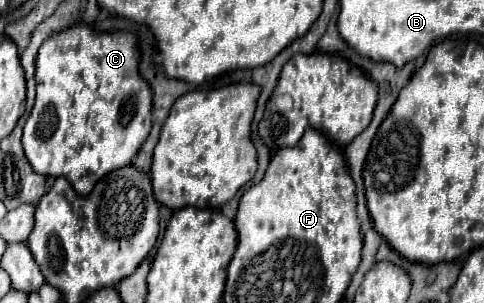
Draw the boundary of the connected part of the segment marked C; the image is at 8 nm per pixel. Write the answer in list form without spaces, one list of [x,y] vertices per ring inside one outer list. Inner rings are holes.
[[[87,25],[59,31],[43,43],[37,55],[37,99],[23,129],[23,149],[35,173],[67,177],[79,195],[89,195],[91,187],[111,169],[131,165],[133,157],[151,131],[151,87],[139,75],[139,51],[133,33],[97,33]]]

